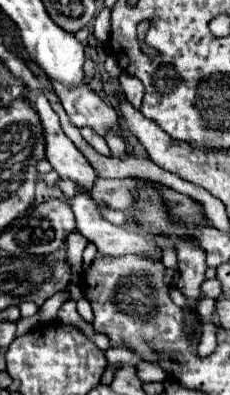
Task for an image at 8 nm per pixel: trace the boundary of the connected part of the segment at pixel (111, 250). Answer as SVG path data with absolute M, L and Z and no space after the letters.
M80 192L76 198L70 200L72 204L72 210L74 210L74 216L76 216L76 224L78 224L78 230L82 236L88 238L88 242L92 242L98 252L102 256L124 256L124 254L136 254L136 256L146 256L146 258L152 258L152 260L162 260L162 248L152 240L152 238L146 238L138 232L132 232L128 230L128 226L114 226L110 222L106 222L98 210L96 210L96 202L86 194L86 192Z

